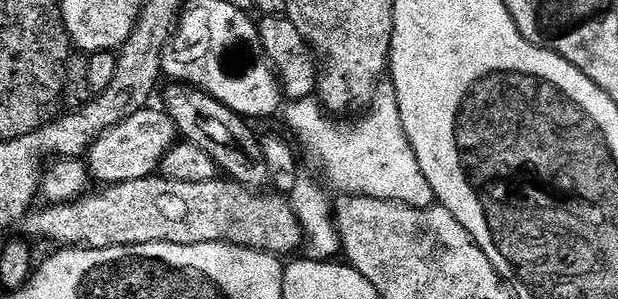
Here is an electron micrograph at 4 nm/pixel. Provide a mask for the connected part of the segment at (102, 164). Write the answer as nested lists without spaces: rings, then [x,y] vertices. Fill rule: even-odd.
[[[148,107],[129,115],[125,123],[117,123],[96,139],[85,154],[85,164],[90,176],[104,186],[120,185],[152,176],[160,168],[163,156],[176,144],[177,130],[162,108]]]

